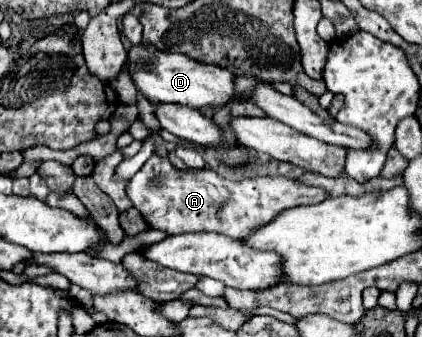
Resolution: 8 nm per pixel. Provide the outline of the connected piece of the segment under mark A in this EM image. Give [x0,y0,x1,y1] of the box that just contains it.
[128,154,330,238]

